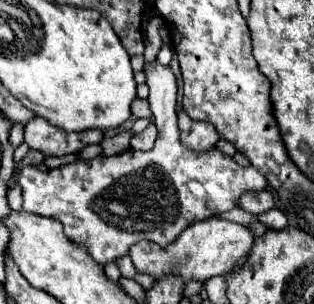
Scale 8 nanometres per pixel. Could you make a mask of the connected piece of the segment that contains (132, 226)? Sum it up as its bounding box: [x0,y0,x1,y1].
[18,62,268,266]

